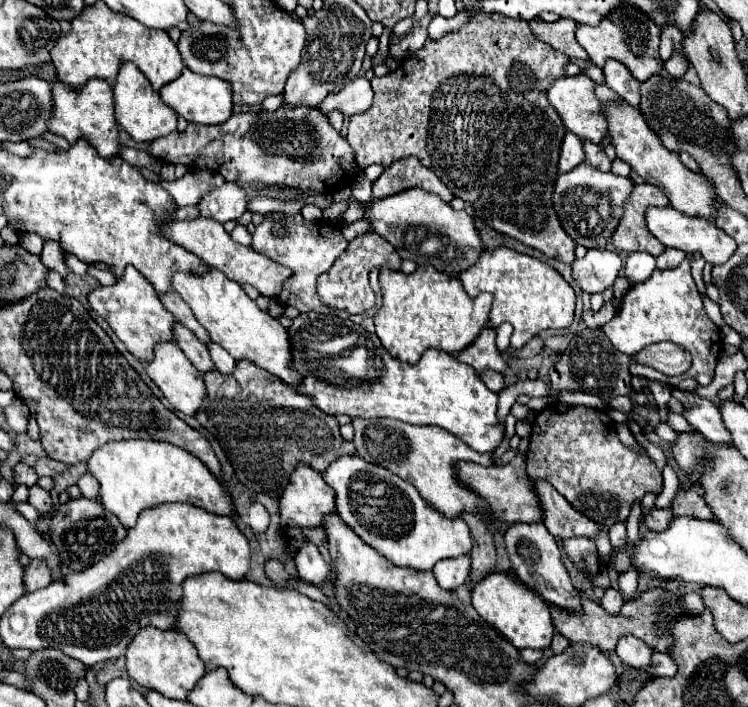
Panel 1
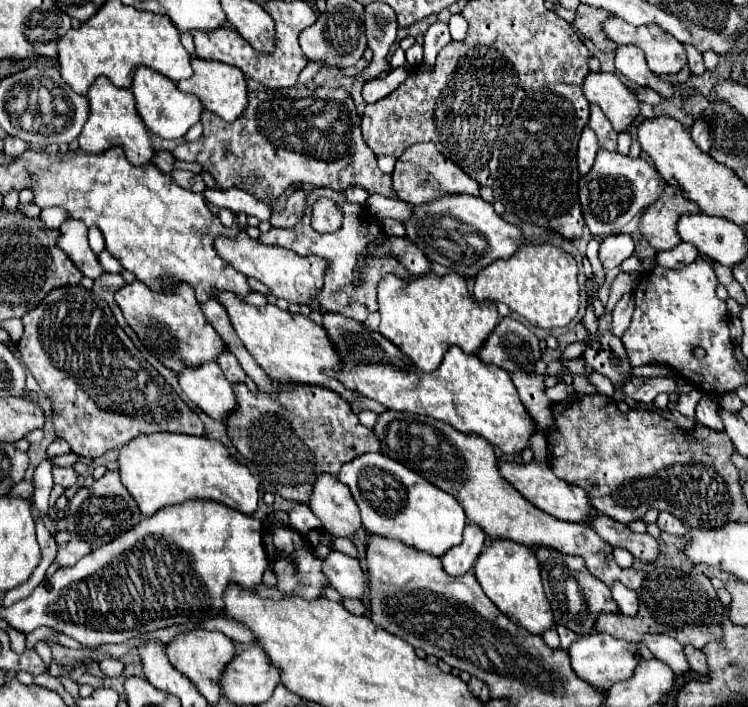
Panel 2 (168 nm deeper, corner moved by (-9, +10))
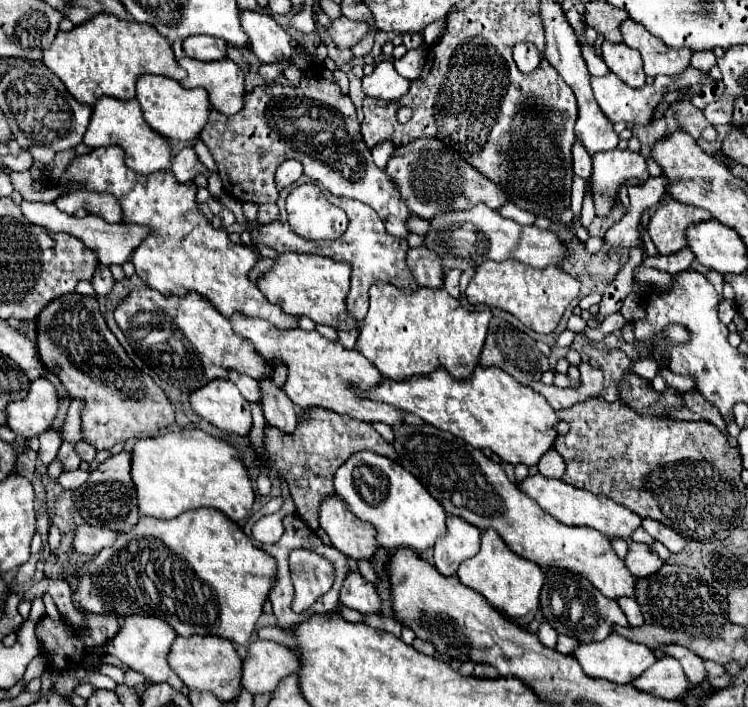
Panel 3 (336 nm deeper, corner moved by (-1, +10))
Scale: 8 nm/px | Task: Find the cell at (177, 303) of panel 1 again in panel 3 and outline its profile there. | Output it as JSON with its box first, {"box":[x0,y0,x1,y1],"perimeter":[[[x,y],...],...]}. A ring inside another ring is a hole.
{"box":[258,378,298,434],"perimeter":[[[264,378],[258,384],[262,392],[262,408],[266,422],[284,434],[292,434],[298,424],[292,400],[286,396],[286,392],[278,390],[270,378]]]}

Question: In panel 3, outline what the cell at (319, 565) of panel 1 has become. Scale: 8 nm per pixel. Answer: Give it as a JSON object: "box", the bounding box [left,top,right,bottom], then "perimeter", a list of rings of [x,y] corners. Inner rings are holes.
{"box":[340,572,380,614],"perimeter":[[[350,572],[346,576],[340,600],[346,608],[358,610],[360,614],[380,614],[380,596],[376,588],[366,582],[358,572]]]}

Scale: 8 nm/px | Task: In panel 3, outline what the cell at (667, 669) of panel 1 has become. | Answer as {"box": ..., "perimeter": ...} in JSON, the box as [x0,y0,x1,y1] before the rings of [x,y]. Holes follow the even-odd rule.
{"box":[706,662,732,688],"perimeter":[[[706,662],[706,670],[708,670],[708,682],[714,688],[728,688],[730,686],[732,676],[724,666],[720,666],[716,662]]]}

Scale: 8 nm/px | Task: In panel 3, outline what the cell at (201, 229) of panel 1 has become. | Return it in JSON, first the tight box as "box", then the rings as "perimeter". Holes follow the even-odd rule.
{"box":[258,252,360,330],"perimeter":[[[286,252],[276,258],[270,272],[260,276],[258,286],[272,304],[278,304],[284,312],[294,316],[308,316],[316,324],[326,324],[336,330],[354,330],[360,326],[346,310],[346,296],[350,292],[352,266],[346,262],[334,262],[324,256]]]}

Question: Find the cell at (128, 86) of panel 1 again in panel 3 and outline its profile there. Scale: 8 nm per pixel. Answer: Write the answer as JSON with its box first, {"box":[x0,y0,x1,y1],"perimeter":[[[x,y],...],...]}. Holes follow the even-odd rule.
{"box":[136,76,210,140],"perimeter":[[[140,76],[136,84],[136,98],[142,106],[144,120],[162,136],[168,140],[194,140],[200,136],[202,128],[208,122],[210,116],[210,100],[208,92],[204,88],[184,88],[178,80],[166,78],[166,76]]]}

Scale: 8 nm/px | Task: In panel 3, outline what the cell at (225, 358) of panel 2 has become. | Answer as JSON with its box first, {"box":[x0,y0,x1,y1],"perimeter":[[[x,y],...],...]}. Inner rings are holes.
{"box":[230,372,260,402],"perimeter":[[[230,372],[230,380],[238,386],[238,390],[242,392],[242,396],[246,396],[250,402],[258,402],[258,400],[260,400],[258,382],[254,382],[254,378],[242,376],[242,374],[238,374],[238,372]]]}

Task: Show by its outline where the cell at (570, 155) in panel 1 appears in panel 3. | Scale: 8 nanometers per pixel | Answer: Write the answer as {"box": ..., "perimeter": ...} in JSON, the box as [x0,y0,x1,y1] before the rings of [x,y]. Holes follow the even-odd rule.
{"box":[572,142,592,178],"perimeter":[[[580,142],[574,144],[572,148],[572,166],[574,166],[574,174],[580,178],[590,178],[592,174],[592,156],[586,154],[586,150],[582,150]]]}

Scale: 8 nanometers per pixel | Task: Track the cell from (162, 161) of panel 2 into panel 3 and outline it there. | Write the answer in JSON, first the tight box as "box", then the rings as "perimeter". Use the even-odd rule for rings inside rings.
{"box":[172,146,210,184],"perimeter":[[[188,146],[188,148],[184,148],[180,154],[176,154],[176,156],[172,158],[172,174],[174,174],[176,182],[184,184],[184,182],[188,182],[188,180],[194,180],[198,174],[208,176],[210,170],[198,160],[194,148]]]}

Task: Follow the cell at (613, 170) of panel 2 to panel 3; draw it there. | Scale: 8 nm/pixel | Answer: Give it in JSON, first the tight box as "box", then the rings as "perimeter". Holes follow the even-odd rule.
{"box":[592,150,648,216],"perimeter":[[[606,150],[594,154],[594,172],[592,172],[592,192],[594,192],[594,208],[596,216],[608,216],[612,210],[612,202],[616,198],[616,190],[624,180],[644,182],[648,174],[646,158],[640,152],[632,150]]]}

